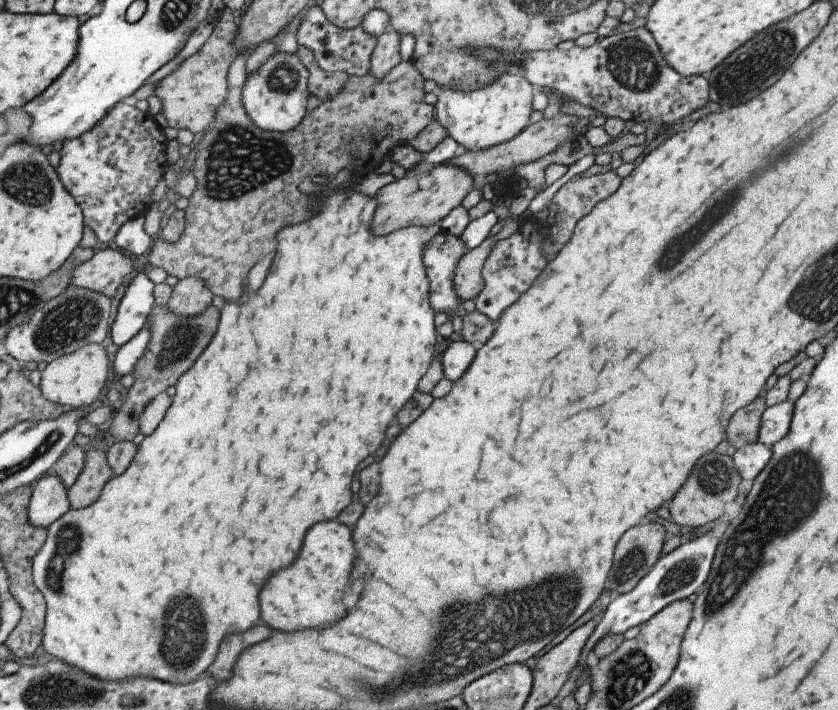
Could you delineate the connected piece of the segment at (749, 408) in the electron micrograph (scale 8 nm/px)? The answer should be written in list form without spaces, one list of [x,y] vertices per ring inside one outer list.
[[[759,394],[755,400],[735,411],[726,428],[725,440],[729,445],[738,449],[756,441],[760,416],[765,407],[763,395]]]

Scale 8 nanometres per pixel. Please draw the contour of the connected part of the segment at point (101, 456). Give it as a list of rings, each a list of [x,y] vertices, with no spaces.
[[[92,447],[84,455],[84,463],[75,482],[66,490],[70,508],[80,509],[91,504],[110,478],[105,451]]]

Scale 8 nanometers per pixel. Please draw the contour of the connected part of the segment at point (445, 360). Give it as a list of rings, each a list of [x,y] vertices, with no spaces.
[[[453,337],[453,340],[441,354],[441,366],[443,377],[454,381],[470,366],[475,354],[474,346],[461,338]]]

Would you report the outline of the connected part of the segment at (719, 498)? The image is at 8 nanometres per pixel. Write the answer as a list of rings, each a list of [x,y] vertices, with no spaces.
[[[713,451],[700,456],[687,477],[669,502],[669,514],[675,524],[699,528],[724,515],[725,504],[729,504],[737,494],[740,476],[733,468],[730,456]]]

